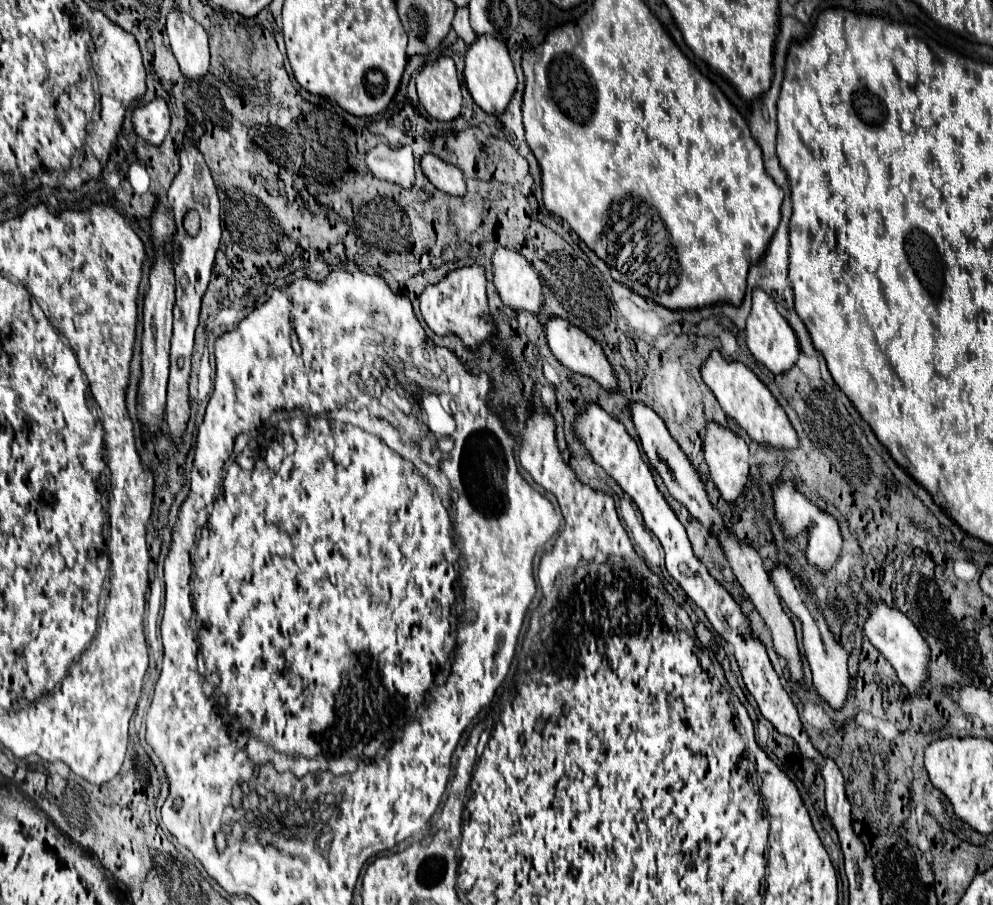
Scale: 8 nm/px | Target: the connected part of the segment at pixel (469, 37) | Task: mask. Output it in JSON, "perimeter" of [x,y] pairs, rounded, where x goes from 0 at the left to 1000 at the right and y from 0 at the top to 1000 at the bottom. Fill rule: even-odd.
{"perimeter":[[[461,9],[461,11],[459,11],[459,18],[457,18],[457,22],[455,22],[455,31],[459,33],[459,38],[461,38],[471,51],[479,44],[479,38],[475,35],[473,24],[471,24],[471,9]]]}

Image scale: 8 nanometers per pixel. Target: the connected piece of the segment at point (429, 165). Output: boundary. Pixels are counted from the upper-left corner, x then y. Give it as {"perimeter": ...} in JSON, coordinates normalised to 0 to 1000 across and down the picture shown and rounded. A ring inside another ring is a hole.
{"perimeter":[[[427,170],[423,183],[425,183],[429,197],[441,210],[455,214],[455,217],[467,217],[469,214],[469,197],[461,183],[451,181],[437,170]]]}

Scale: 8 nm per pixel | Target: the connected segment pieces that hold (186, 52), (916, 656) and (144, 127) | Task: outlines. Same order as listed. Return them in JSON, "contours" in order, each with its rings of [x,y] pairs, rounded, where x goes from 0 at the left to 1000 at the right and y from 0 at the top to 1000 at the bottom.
{"contours":[[[[189,13],[167,15],[167,35],[171,53],[191,91],[199,91],[211,77],[211,57],[207,33]]],[[[874,656],[872,665],[868,667],[870,674],[874,676],[870,687],[868,687],[868,696],[872,701],[872,705],[876,707],[878,714],[882,714],[888,725],[900,736],[900,740],[904,743],[906,754],[916,762],[916,765],[924,765],[928,754],[933,751],[933,734],[935,734],[935,712],[928,707],[924,694],[902,672],[892,670],[888,663],[880,661]]],[[[155,108],[145,117],[137,117],[133,122],[133,137],[139,152],[155,161],[163,159],[171,144],[171,124],[167,113],[163,108]]]]}

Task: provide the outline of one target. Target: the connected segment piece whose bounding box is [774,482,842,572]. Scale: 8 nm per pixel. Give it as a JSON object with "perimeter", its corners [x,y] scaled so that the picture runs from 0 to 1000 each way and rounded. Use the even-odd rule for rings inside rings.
{"perimeter":[[[783,533],[779,535],[779,557],[781,557],[781,575],[788,581],[790,590],[794,594],[802,594],[810,588],[814,588],[814,606],[812,606],[812,614],[818,623],[822,623],[828,632],[838,628],[844,619],[846,606],[848,606],[848,592],[844,586],[844,577],[842,572],[838,572],[836,568],[824,564],[818,555],[814,555],[800,537],[798,533]]]}

